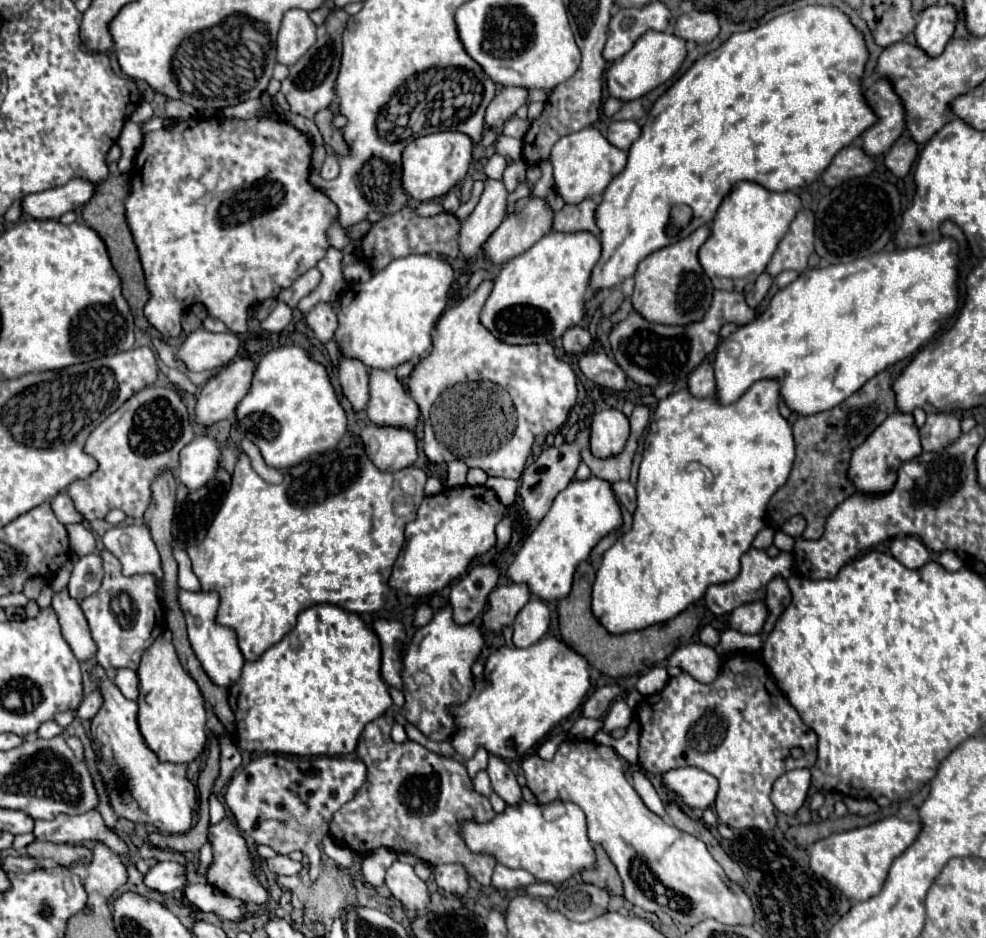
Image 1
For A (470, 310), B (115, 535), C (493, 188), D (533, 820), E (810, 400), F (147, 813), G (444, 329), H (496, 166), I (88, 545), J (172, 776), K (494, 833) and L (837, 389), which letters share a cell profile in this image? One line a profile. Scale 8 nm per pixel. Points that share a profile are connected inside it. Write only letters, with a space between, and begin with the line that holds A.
A G
B
C
D K
E L
F J
H
I

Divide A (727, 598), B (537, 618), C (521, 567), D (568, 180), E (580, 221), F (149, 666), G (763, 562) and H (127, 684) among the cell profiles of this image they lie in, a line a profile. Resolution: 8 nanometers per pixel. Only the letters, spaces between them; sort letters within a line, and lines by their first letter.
A G
B
C
D
E
F
H

